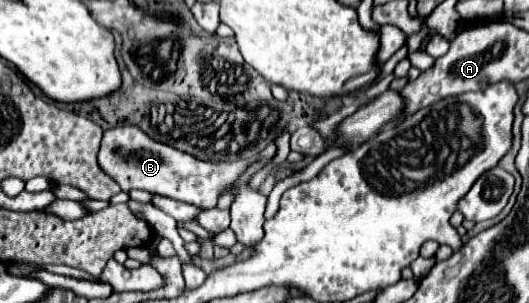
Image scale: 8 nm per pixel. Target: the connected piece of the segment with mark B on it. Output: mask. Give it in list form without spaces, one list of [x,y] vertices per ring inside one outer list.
[[[134,125],[114,127],[104,131],[104,139],[98,153],[100,167],[118,181],[122,191],[130,189],[144,189],[150,193],[160,193],[176,201],[184,201],[190,205],[196,205],[200,209],[214,209],[216,199],[224,195],[232,183],[238,181],[244,171],[254,165],[260,159],[274,157],[276,145],[270,143],[264,151],[250,159],[236,159],[236,161],[202,161],[190,153],[178,151],[166,143],[158,143],[150,139],[142,129]]]

